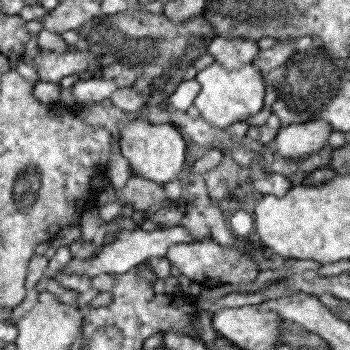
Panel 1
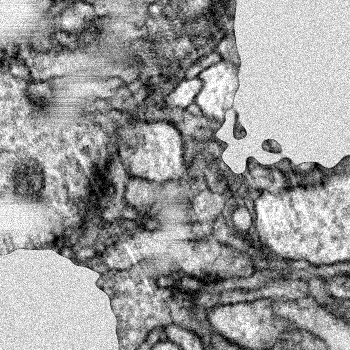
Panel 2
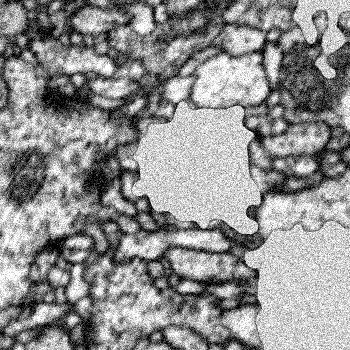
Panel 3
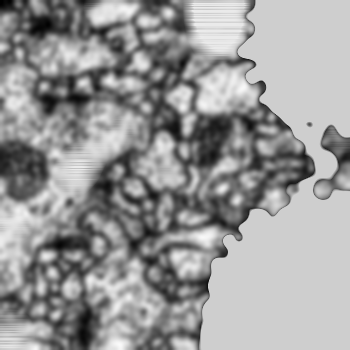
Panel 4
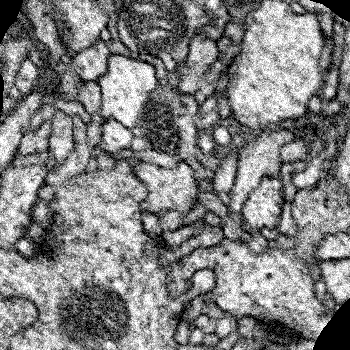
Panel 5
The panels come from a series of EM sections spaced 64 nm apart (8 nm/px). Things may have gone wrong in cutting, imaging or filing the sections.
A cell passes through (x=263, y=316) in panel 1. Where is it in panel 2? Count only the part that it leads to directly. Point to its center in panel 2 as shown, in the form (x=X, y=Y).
(x=253, y=326)

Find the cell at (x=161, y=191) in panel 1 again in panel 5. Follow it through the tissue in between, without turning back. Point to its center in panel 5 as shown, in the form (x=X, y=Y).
(x=170, y=220)

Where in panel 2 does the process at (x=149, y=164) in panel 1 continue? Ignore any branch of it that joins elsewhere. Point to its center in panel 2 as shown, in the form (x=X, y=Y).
(x=155, y=151)

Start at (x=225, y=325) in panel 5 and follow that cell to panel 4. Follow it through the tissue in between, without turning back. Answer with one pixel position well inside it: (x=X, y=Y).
(x=72, y=289)

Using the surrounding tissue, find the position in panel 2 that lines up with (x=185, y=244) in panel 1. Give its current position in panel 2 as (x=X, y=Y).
(x=186, y=241)

